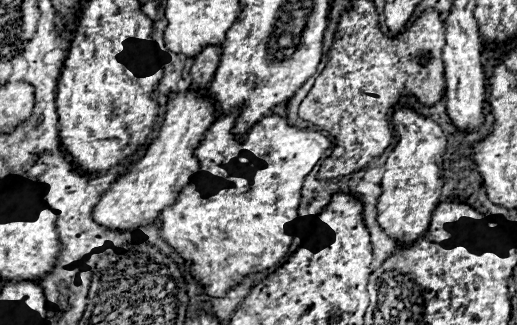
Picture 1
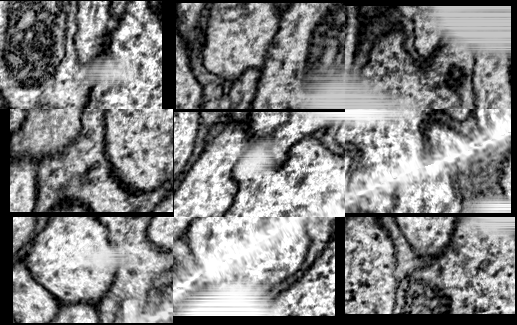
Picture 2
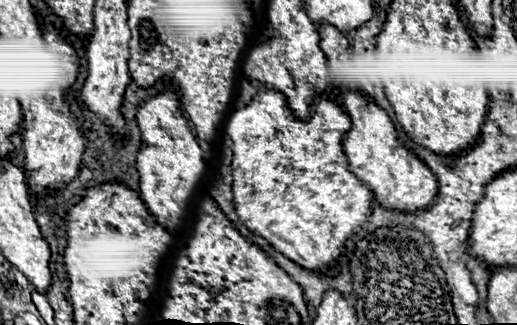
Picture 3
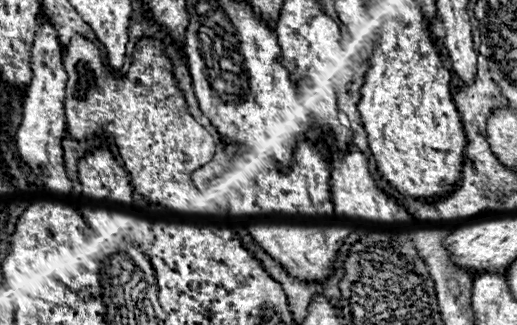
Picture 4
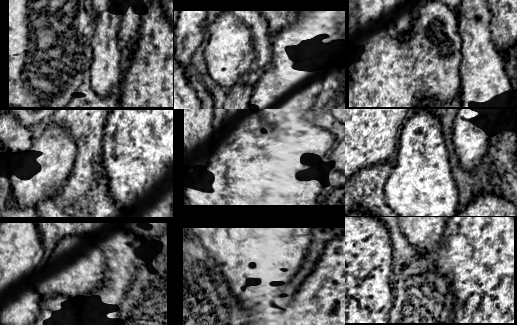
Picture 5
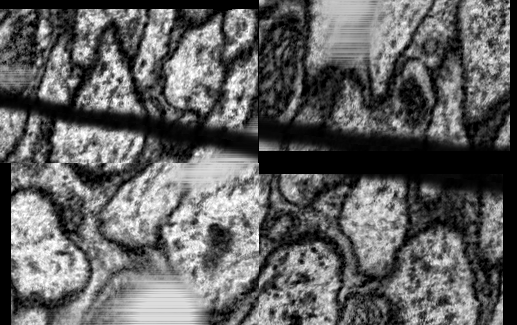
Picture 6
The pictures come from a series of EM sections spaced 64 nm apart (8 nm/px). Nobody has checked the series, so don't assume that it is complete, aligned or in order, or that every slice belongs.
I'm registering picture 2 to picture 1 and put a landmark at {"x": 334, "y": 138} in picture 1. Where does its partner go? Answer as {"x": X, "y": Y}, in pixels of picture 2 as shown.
{"x": 365, "y": 150}

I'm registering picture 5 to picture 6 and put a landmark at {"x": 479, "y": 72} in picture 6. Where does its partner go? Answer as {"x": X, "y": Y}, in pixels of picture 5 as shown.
{"x": 504, "y": 10}

